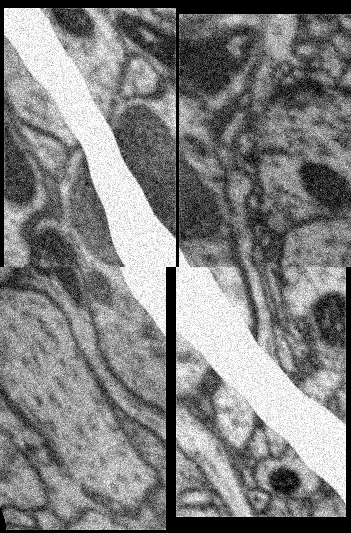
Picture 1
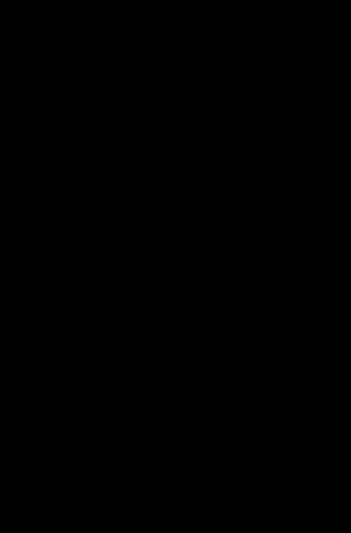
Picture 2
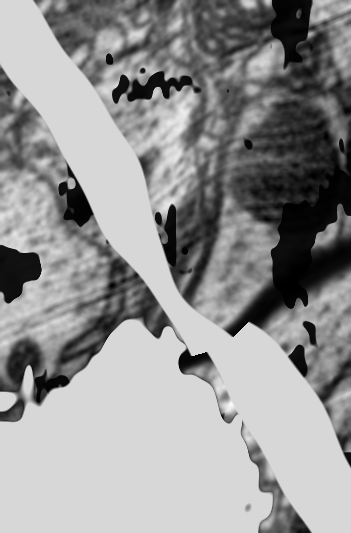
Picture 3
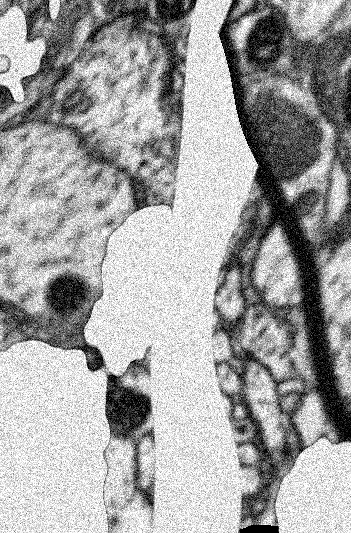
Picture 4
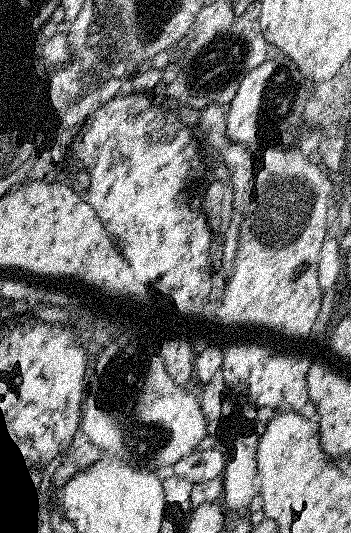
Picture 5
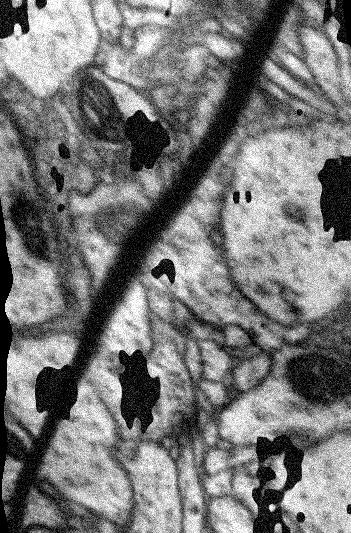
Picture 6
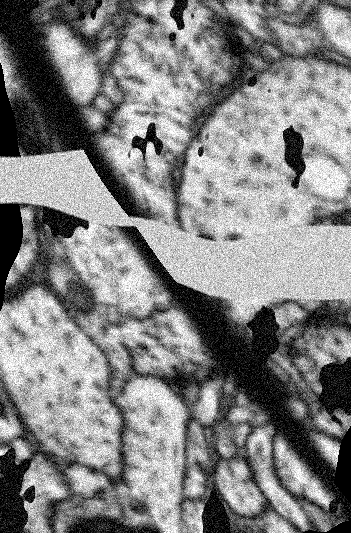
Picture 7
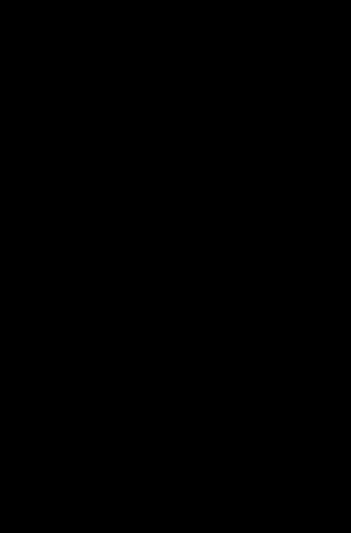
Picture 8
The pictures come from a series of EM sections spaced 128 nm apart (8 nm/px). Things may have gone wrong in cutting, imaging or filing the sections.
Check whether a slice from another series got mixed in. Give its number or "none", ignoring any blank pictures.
none

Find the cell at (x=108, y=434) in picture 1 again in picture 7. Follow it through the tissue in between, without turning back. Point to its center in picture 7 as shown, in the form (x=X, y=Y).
(x=62, y=382)

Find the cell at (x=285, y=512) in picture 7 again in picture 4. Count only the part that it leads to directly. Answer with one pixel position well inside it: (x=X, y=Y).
(x=148, y=450)

